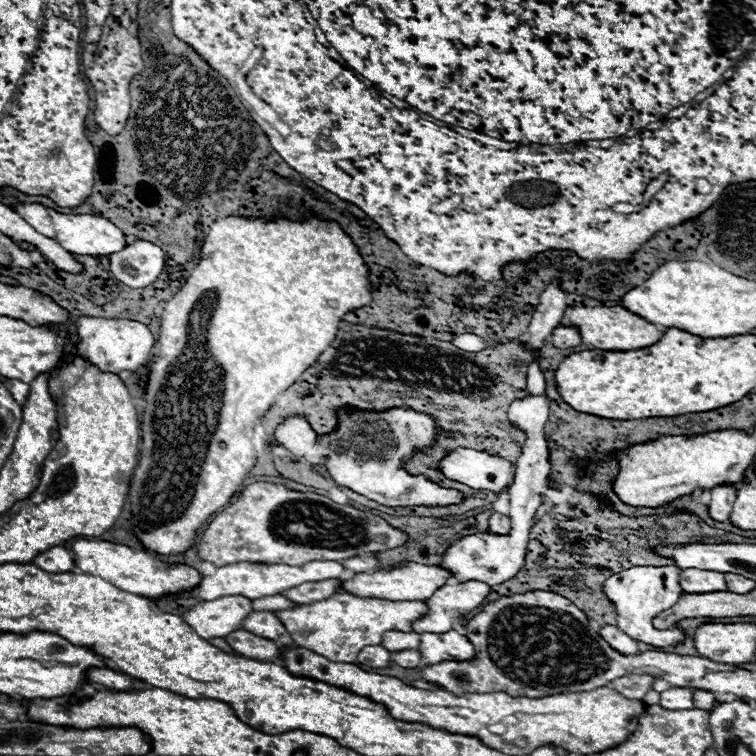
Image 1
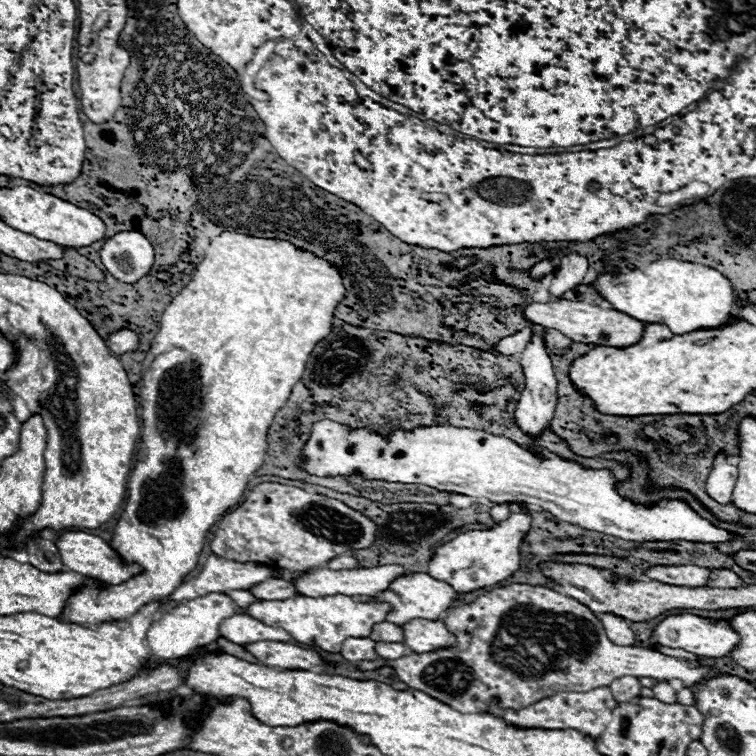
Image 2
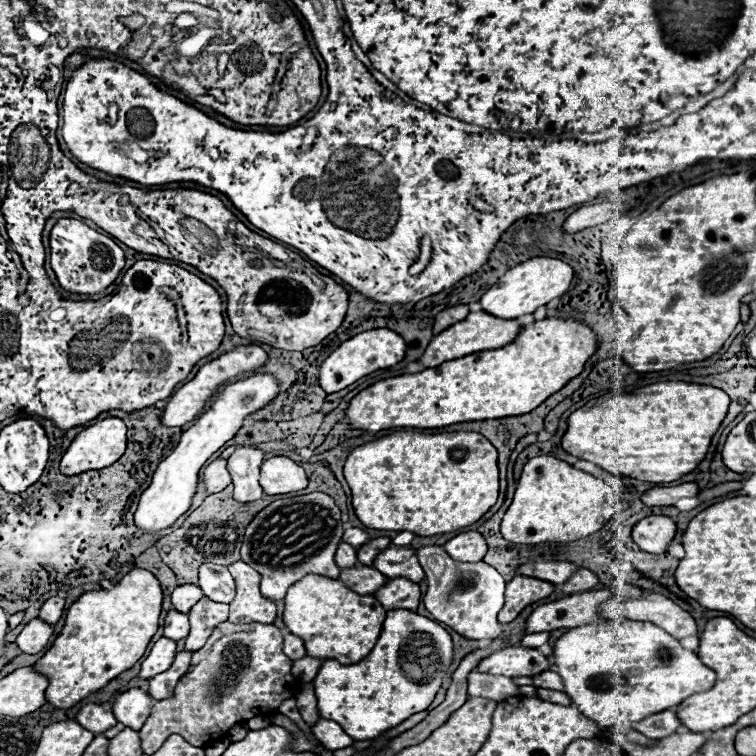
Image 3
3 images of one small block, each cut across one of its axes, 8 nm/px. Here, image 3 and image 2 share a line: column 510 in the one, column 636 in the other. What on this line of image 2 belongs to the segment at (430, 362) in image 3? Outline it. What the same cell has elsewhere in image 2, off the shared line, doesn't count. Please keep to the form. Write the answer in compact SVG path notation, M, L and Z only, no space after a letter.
M548 300L548 302L530 302L524 308L524 318L532 324L540 324L544 328L560 330L564 336L572 338L574 342L596 344L596 346L610 346L610 348L626 348L636 344L642 338L644 322L630 318L612 308L600 308L586 302L572 302L572 300Z

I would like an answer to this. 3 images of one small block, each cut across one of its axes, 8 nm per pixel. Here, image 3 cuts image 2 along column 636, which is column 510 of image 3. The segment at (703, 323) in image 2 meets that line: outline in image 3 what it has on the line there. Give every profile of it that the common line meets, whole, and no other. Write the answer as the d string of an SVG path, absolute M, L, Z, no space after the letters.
M530 258L518 266L514 266L512 270L508 270L502 278L498 278L498 282L484 292L484 296L480 298L482 310L496 316L496 318L522 318L528 314L534 314L536 308L548 304L552 298L562 296L564 292L568 292L570 284L572 284L574 272L568 264L564 264L562 260L554 260L554 258Z

